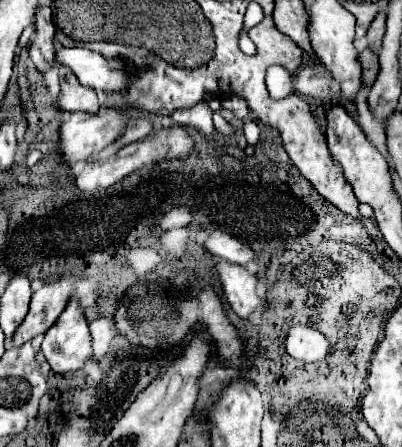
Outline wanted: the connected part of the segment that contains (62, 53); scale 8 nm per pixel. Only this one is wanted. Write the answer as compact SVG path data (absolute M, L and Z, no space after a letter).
M56 48L56 62L72 70L84 86L94 90L120 92L128 86L124 64L108 62L100 54L86 48Z

